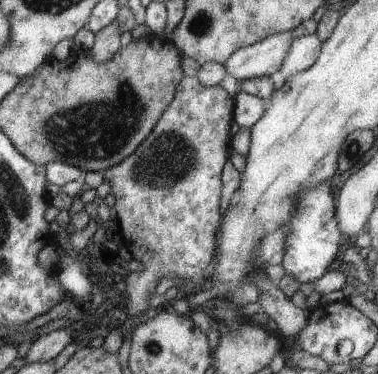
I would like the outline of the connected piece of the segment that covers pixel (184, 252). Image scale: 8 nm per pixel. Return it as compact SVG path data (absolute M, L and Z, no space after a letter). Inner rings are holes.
M185 76L184 80L181 80L179 87L176 89L176 97L169 104L167 111L161 116L161 119L156 123L156 127L148 135L147 139L141 143L140 147L132 153L131 156L126 157L120 164L114 165L112 168L102 172L104 181L107 181L111 187L111 193L115 196L115 211L117 214L119 235L121 236L122 244L124 245L124 253L129 255L130 258L134 258L139 261L144 270L131 272L124 277L124 283L122 292L127 297L127 311L129 316L139 315L139 313L145 313L151 305L149 295L157 287L159 278L162 275L175 275L179 279L183 279L182 286L190 287L195 293L200 289L201 283L206 280L205 269L211 261L211 255L213 255L213 249L215 247L215 235L218 235L217 229L219 229L219 223L221 223L221 213L219 213L219 205L221 205L221 189L223 189L223 183L221 183L221 169L227 161L227 147L229 147L229 139L231 139L231 125L235 120L236 101L233 101L233 97L221 86L209 87L205 86L197 77Z

